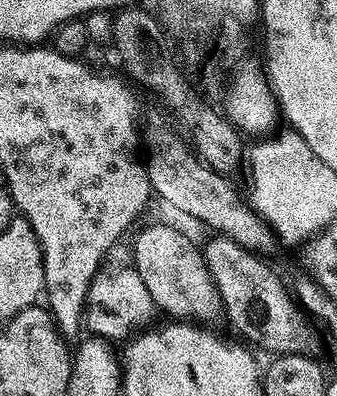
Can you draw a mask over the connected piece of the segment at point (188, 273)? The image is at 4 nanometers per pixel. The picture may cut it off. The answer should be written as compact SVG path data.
M150 224L147 228L140 228L134 240L132 267L140 274L155 307L178 320L212 322L210 320L219 317L222 299L199 245L194 245L180 229L170 224Z

